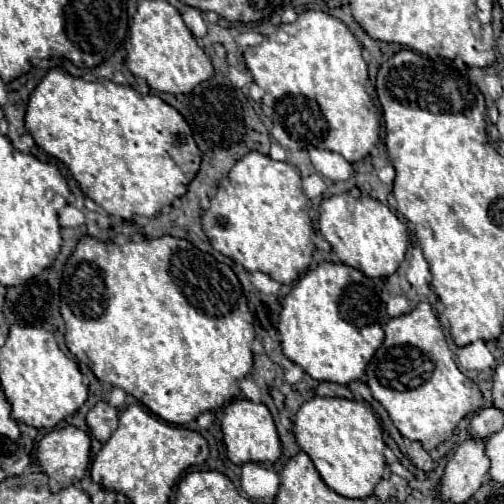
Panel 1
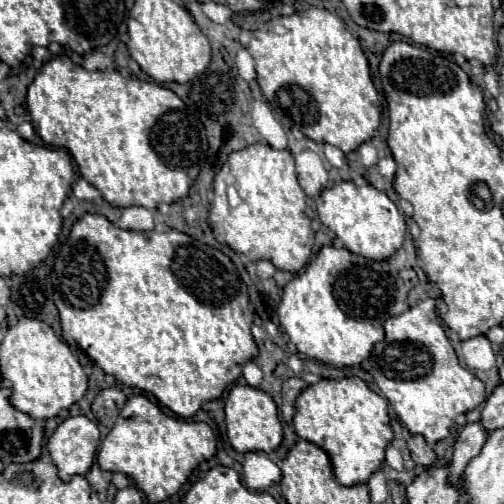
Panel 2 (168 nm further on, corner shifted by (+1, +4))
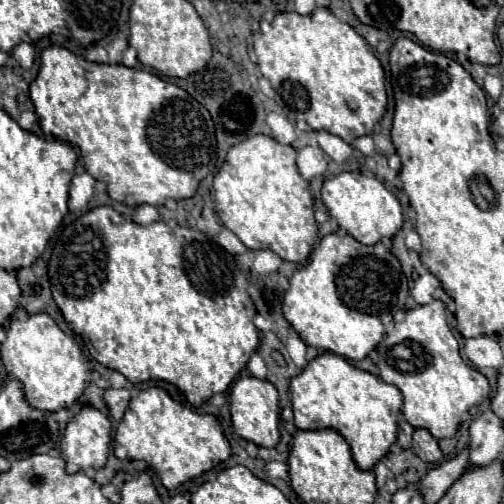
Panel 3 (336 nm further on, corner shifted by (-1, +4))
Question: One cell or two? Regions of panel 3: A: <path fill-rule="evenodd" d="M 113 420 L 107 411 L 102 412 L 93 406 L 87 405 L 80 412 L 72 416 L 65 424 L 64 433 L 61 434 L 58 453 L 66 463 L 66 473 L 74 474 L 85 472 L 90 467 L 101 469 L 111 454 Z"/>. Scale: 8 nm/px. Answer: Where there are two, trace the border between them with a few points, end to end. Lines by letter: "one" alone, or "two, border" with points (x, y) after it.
A: one

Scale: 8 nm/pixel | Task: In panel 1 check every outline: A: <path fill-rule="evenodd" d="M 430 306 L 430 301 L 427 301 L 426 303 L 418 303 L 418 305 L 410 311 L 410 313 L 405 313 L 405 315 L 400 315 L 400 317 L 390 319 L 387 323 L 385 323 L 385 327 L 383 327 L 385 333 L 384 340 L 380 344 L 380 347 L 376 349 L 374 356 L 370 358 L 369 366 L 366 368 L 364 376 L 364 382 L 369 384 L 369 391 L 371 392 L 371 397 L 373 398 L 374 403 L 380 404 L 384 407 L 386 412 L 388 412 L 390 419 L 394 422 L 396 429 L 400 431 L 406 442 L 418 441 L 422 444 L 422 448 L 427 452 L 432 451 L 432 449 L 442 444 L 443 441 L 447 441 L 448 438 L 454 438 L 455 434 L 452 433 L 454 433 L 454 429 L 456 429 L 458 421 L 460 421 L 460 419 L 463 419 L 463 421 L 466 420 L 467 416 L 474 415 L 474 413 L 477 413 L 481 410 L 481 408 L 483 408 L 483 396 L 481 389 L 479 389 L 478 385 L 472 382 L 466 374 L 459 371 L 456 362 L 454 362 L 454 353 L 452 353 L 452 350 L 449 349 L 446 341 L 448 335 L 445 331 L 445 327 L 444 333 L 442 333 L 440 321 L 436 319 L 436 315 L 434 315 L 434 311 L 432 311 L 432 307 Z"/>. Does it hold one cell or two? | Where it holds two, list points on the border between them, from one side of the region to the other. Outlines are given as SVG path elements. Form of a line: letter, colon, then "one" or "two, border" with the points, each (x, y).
A: one

